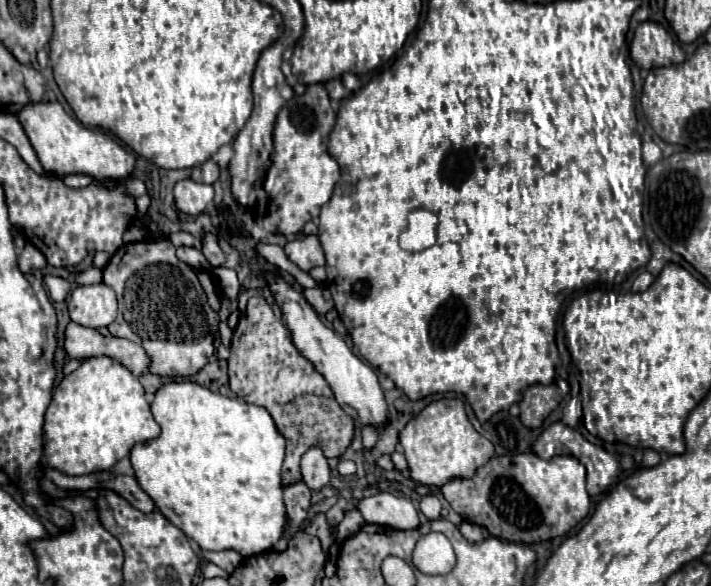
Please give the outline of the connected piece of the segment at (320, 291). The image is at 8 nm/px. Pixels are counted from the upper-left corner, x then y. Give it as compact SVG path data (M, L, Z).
M318 285L315 288L304 288L302 293L307 298L307 302L317 312L329 312L334 307L331 292L324 286Z

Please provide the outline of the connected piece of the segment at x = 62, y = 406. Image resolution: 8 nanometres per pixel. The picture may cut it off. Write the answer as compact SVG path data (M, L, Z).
M109 356L87 358L53 390L43 426L45 462L67 476L105 472L125 458L137 442L153 440L159 432L139 378Z

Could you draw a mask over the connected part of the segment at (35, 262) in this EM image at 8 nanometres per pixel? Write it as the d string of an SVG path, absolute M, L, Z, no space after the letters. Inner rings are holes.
M27 244L25 248L23 248L23 252L19 254L19 258L17 258L17 266L19 266L19 270L23 272L23 274L29 274L29 272L33 272L33 270L39 270L39 268L43 268L47 262L45 262L45 256L37 250L37 248L33 248L33 244Z

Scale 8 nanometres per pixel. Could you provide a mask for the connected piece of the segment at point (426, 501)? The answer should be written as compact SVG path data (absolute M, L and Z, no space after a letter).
M423 496L421 498L421 512L429 518L429 520L437 520L441 518L441 502L437 496Z

